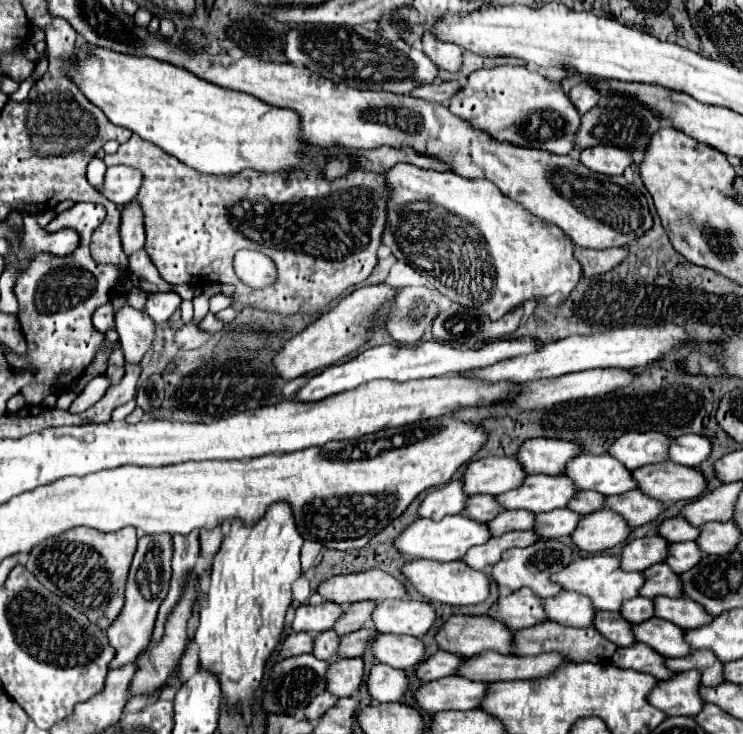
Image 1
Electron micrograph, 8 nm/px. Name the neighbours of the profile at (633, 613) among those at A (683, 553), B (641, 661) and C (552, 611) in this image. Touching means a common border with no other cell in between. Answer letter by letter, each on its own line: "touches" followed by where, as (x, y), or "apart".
A: apart
B: apart
C: apart

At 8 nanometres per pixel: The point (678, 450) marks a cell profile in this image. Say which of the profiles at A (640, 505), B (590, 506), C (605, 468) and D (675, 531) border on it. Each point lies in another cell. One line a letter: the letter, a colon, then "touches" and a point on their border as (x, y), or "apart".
A: apart
B: apart
C: apart
D: apart

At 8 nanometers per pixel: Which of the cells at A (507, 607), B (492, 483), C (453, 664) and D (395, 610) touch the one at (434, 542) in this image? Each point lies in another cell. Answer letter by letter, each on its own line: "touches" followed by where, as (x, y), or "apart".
A: apart
B: apart
C: apart
D: apart

